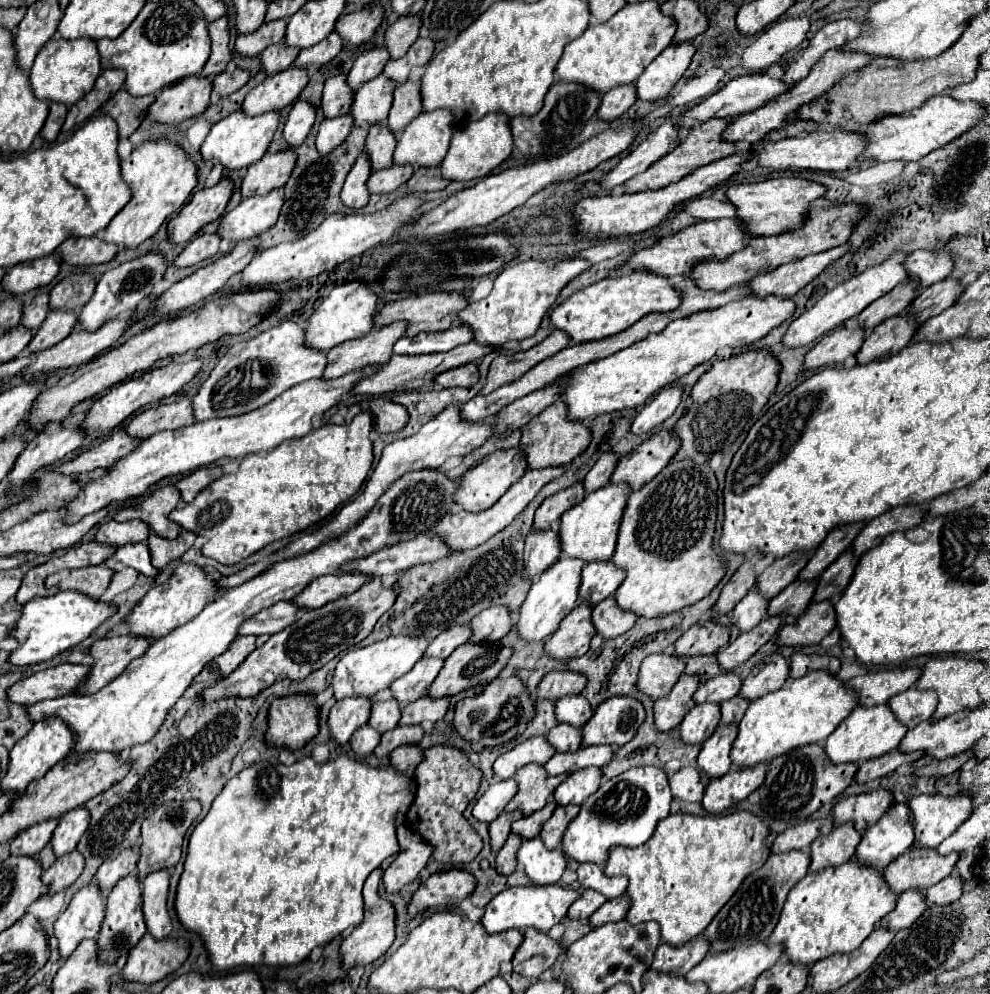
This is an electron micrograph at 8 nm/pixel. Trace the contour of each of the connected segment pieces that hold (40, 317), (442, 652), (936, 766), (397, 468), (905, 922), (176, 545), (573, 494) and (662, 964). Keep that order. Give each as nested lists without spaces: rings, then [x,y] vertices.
[[[40,292],[26,308],[22,316],[22,324],[30,330],[38,330],[48,314],[48,292]]]
[[[458,624],[458,626],[452,626],[448,628],[446,632],[438,634],[430,646],[428,646],[428,652],[424,656],[434,656],[434,658],[442,658],[446,660],[458,646],[462,646],[464,642],[468,642],[472,636],[472,628],[470,624]]]
[[[968,750],[968,752],[962,752],[958,756],[950,756],[950,758],[944,758],[944,760],[936,760],[932,756],[922,756],[918,762],[916,762],[916,770],[914,774],[916,776],[948,776],[952,772],[956,772],[958,768],[962,768],[962,764],[966,760],[974,758],[974,752]]]
[[[452,404],[452,408],[446,408],[440,416],[436,416],[436,420],[430,420],[428,424],[424,424],[424,426],[420,428],[420,432],[416,432],[414,436],[388,444],[388,446],[382,450],[380,462],[378,462],[378,466],[374,468],[370,480],[366,482],[366,488],[364,488],[362,496],[356,496],[352,502],[346,502],[346,504],[342,506],[342,510],[340,510],[334,518],[330,518],[324,526],[320,526],[320,528],[314,530],[312,534],[302,534],[302,536],[298,536],[296,540],[292,540],[288,546],[284,546],[284,548],[278,550],[276,554],[272,554],[272,556],[268,556],[268,558],[262,558],[262,560],[258,560],[258,562],[254,562],[254,564],[250,564],[250,566],[244,566],[244,568],[242,568],[240,572],[236,572],[236,574],[226,576],[226,578],[220,578],[218,588],[220,588],[220,590],[236,588],[236,586],[240,586],[240,584],[252,580],[254,576],[262,574],[264,570],[268,570],[268,568],[270,568],[272,564],[276,564],[276,562],[282,562],[282,560],[286,560],[286,558],[294,558],[294,556],[308,554],[308,552],[312,552],[312,550],[324,546],[328,540],[334,540],[336,536],[342,536],[344,532],[352,530],[354,526],[358,526],[358,524],[366,518],[366,514],[374,508],[374,504],[378,502],[378,498],[390,488],[390,484],[392,484],[394,480],[398,480],[398,478],[402,478],[406,472],[414,472],[414,470],[418,470],[418,468],[440,468],[450,456],[464,456],[464,454],[472,452],[474,448],[482,446],[492,434],[494,434],[494,428],[492,428],[490,422],[486,422],[486,420],[476,422],[476,424],[466,422],[466,420],[462,420],[462,416],[460,416],[460,404]]]
[[[914,888],[914,890],[902,892],[896,908],[882,918],[880,928],[896,930],[896,932],[904,930],[904,928],[910,928],[922,916],[922,912],[926,908],[928,908],[928,904],[926,904],[926,898],[924,898],[922,890]]]
[[[182,530],[174,540],[166,540],[156,536],[154,532],[148,534],[148,548],[150,548],[150,556],[152,556],[152,566],[162,570],[166,568],[172,560],[180,558],[196,540],[194,532]]]
[[[582,482],[548,496],[542,502],[542,506],[536,510],[534,530],[548,530],[548,528],[552,528],[560,520],[560,516],[568,508],[572,508],[576,502],[584,500],[584,496],[586,496],[586,492],[584,492],[584,484]]]
[[[698,934],[684,946],[670,946],[664,942],[656,950],[652,970],[686,976],[708,954],[708,948],[710,944],[708,940],[704,940],[704,934]]]

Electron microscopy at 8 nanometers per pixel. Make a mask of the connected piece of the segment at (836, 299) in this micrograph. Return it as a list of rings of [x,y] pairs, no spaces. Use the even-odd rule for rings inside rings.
[[[898,252],[890,258],[886,258],[884,262],[864,270],[862,274],[856,274],[852,276],[850,280],[846,280],[844,284],[838,284],[834,290],[830,290],[828,294],[824,294],[824,298],[820,298],[810,310],[806,310],[800,318],[796,318],[788,332],[784,334],[784,344],[788,348],[798,348],[798,346],[804,346],[824,334],[828,334],[830,330],[834,330],[836,326],[844,324],[846,320],[858,316],[868,304],[872,304],[876,298],[888,294],[896,284],[900,284],[902,280],[908,278],[908,272],[904,268],[904,260],[906,260],[906,254],[904,252]]]

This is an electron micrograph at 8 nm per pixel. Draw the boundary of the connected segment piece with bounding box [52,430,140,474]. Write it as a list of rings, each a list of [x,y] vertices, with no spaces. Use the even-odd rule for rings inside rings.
[[[116,430],[110,436],[106,436],[100,444],[80,452],[74,460],[58,464],[56,468],[52,468],[52,472],[82,474],[82,472],[92,472],[94,468],[108,468],[116,460],[126,456],[132,448],[136,448],[136,444],[140,444],[140,440],[128,436],[124,430]]]

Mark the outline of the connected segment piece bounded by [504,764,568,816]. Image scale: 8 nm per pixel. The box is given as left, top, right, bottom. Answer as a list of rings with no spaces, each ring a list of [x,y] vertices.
[[[528,764],[524,768],[520,768],[520,772],[516,772],[516,780],[518,780],[518,794],[510,800],[510,804],[504,808],[504,812],[512,812],[512,810],[520,810],[524,816],[542,810],[544,804],[548,802],[548,798],[552,796],[552,792],[556,790],[556,786],[566,778],[568,774],[560,774],[560,776],[548,776],[544,766],[540,764]]]

